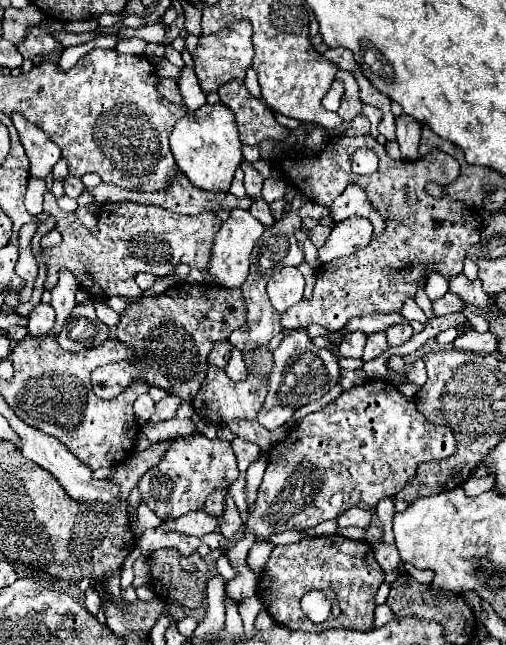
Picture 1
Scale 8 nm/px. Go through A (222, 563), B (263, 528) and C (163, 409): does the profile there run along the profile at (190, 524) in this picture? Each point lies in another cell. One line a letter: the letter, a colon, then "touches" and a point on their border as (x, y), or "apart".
A: apart
B: apart
C: apart

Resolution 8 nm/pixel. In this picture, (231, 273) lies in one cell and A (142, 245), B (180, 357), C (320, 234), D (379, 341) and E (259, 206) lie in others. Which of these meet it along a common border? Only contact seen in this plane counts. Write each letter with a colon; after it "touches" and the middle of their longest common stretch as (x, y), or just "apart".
A: touches (212, 247)
B: touches (230, 287)
C: apart
D: apart
E: touches (256, 218)

